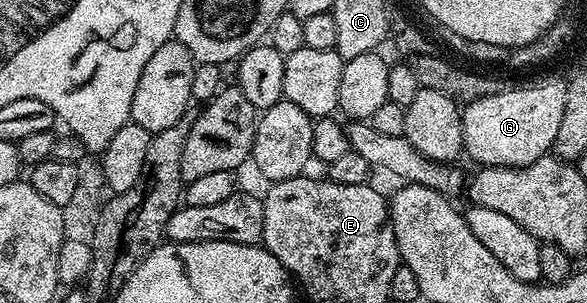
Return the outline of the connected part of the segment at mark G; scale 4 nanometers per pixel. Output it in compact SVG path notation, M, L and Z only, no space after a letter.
M536 83L533 87L512 87L509 91L497 89L493 95L476 99L463 108L462 137L466 155L480 167L525 167L545 158L555 148L558 124L566 110L566 86L561 83Z

